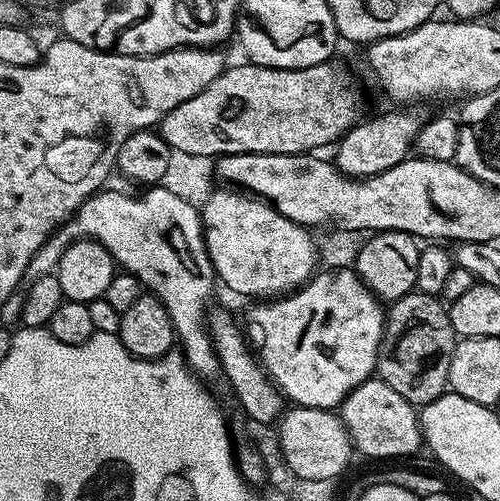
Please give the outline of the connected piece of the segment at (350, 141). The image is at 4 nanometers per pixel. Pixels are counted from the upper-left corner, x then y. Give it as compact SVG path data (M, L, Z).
M393 108L390 114L381 114L378 118L358 121L356 126L346 132L345 137L336 143L338 170L350 178L369 178L379 172L387 172L387 168L395 168L395 164L405 161L414 149L417 134L423 125L409 108Z

